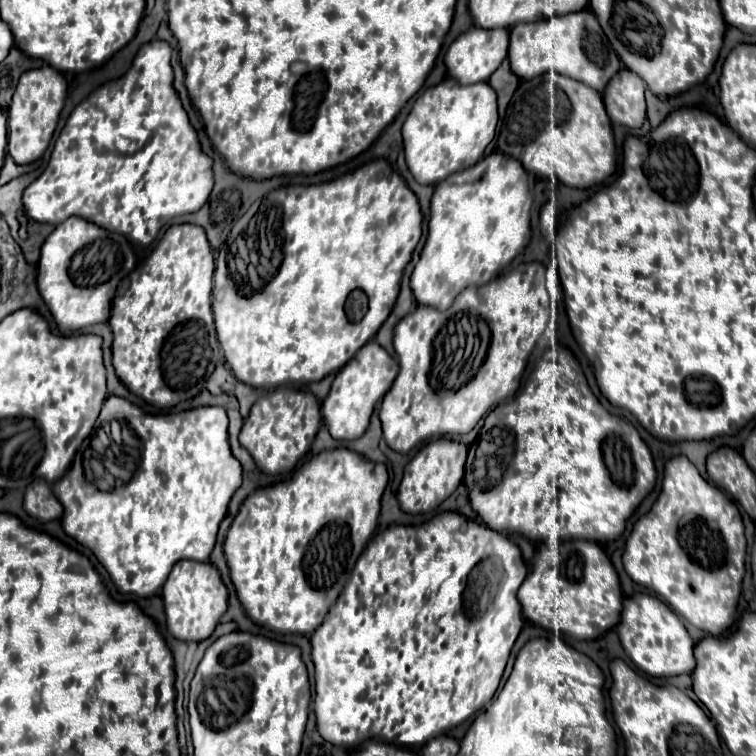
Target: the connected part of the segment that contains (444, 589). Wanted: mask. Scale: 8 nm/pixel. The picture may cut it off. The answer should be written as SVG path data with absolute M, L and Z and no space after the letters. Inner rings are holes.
M443 513L443 515L437 515L433 517L429 523L421 525L421 527L405 527L405 525L391 525L387 527L385 531L377 533L369 545L365 547L365 551L361 553L339 601L329 609L327 617L323 619L323 625L311 635L311 647L313 647L313 663L315 663L315 699L313 699L313 709L315 709L315 715L317 715L317 731L319 735L333 743L335 747L355 747L363 741L367 741L369 737L371 739L379 739L379 741L385 741L389 745L395 745L401 741L401 745L425 745L427 741L443 735L445 731L461 725L463 721L467 721L473 713L477 713L481 707L485 707L499 683L501 683L501 677L503 677L503 671L505 671L505 665L507 665L507 659L511 655L511 649L513 649L513 643L517 641L519 633L521 633L521 627L523 627L523 615L521 615L521 605L515 597L515 589L523 583L527 575L527 565L523 561L523 555L519 551L519 547L515 547L513 541L509 541L505 535L501 533L495 533L493 529L487 529L485 525L479 525L475 521L469 521L465 519L463 515L459 513ZM483 555L499 555L505 563L515 563L517 565L517 585L511 587L511 589L499 589L497 591L497 597L495 601L491 603L491 609L489 615L483 613L481 617L477 619L469 619L467 615L463 615L463 609L461 609L461 593L465 589L465 583L467 583L467 575L471 573L471 569L483 559ZM493 609L501 609L499 611L499 617L495 619L495 611Z

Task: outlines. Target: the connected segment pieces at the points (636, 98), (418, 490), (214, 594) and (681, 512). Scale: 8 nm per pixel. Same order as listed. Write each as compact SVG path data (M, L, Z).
M621 69L603 93L603 103L611 121L631 129L639 129L647 119L643 91L643 79L635 77L635 73L631 73L629 69Z
M437 439L427 443L405 467L403 481L397 493L401 509L411 515L435 511L459 487L465 473L465 459L467 459L467 445L463 443L449 439Z
M179 561L163 585L163 601L167 615L167 629L181 641L203 641L211 637L219 619L227 611L227 589L219 571L211 563Z
M675 457L665 465L663 487L651 511L641 517L625 545L623 565L627 575L655 591L657 597L711 635L723 635L737 621L745 565L745 535L737 505L717 487L707 483L695 465Z

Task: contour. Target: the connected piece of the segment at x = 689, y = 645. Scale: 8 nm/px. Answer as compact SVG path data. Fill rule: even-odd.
M637 593L623 603L623 621L617 625L621 645L629 659L651 677L675 677L683 673L693 673L693 641L681 623L681 619L657 597L647 593Z

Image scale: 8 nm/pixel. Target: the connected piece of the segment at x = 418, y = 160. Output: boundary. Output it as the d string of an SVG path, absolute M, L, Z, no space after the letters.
M447 77L439 85L429 87L417 97L403 123L405 161L415 181L435 185L451 173L475 165L493 141L497 121L497 95L489 83L459 85L453 77Z

